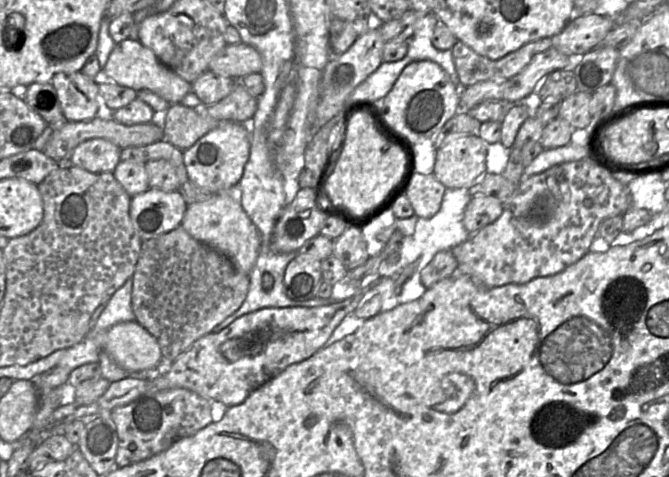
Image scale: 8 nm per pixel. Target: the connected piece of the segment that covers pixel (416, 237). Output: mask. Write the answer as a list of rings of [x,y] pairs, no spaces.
[[[446,188],[439,211],[430,219],[418,218],[414,234],[405,236],[400,243],[400,259],[397,263],[389,263],[383,260],[378,268],[378,274],[382,278],[398,276],[409,264],[416,261],[420,256],[433,257],[436,253],[451,250],[455,246],[465,242],[470,233],[463,224],[464,212],[471,199],[467,188]]]

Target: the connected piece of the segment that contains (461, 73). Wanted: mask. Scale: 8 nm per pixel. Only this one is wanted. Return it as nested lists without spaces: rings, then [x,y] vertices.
[[[543,38],[523,45],[498,60],[491,60],[472,50],[461,41],[456,41],[452,56],[461,88],[481,81],[505,82],[520,73],[532,58],[552,47],[551,38]]]

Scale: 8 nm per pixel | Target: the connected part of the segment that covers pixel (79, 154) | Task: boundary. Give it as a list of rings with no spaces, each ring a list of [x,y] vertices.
[[[90,139],[74,149],[70,162],[91,173],[113,172],[120,163],[121,150],[106,139]]]

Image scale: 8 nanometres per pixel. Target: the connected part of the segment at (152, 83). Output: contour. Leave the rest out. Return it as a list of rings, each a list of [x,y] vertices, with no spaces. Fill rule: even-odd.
[[[130,38],[115,45],[102,70],[102,76],[100,79],[110,80],[135,91],[151,91],[169,104],[180,103],[189,92],[192,92],[192,83],[188,83],[170,70],[149,48],[143,46],[138,40]]]

